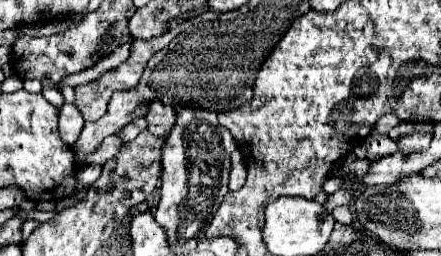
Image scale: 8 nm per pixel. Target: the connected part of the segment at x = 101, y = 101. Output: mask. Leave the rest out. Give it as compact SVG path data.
M167 35L161 41L141 41L141 39L135 39L133 45L131 45L131 55L129 55L129 59L125 63L121 63L119 67L103 73L99 79L95 79L91 83L75 87L75 105L83 113L85 121L97 121L107 111L107 103L109 103L109 99L111 99L111 95L115 91L129 91L129 89L133 89L139 83L139 79L141 79L141 75L143 75L143 71L147 67L147 61L151 59L151 55L157 49L165 47L165 39L167 39Z

